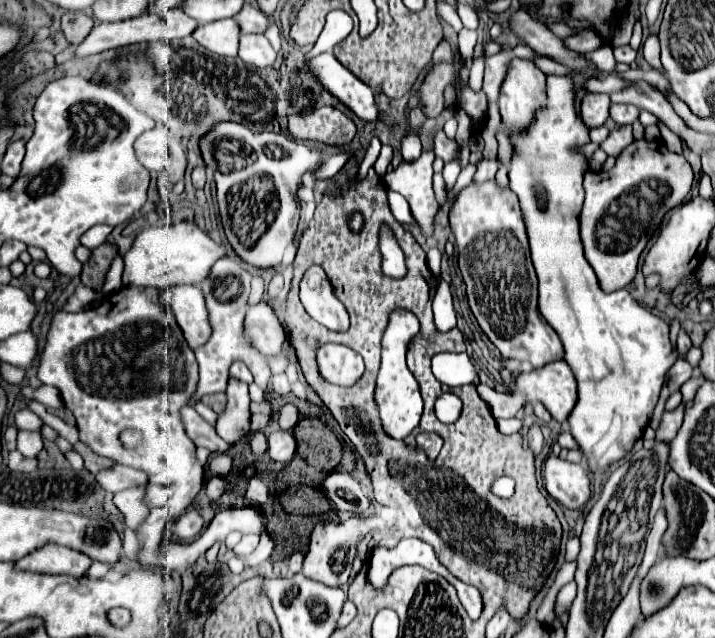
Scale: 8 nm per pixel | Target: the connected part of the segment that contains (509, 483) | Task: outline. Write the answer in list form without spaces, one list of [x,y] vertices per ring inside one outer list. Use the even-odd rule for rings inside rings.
[[[499,478],[499,482],[493,484],[495,486],[495,494],[497,496],[513,496],[513,488],[515,488],[515,482],[511,478]]]

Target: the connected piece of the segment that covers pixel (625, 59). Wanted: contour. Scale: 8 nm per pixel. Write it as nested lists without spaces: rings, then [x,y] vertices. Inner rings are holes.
[[[630,45],[617,48],[617,62],[630,65],[636,59],[637,51],[632,49]]]

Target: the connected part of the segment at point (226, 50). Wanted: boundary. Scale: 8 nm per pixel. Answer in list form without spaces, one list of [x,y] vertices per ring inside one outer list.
[[[233,18],[203,24],[193,32],[193,38],[199,44],[221,56],[237,56],[239,36],[241,36],[241,28]]]

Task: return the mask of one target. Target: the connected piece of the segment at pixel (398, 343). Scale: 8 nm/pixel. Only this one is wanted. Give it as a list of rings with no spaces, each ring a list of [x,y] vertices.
[[[395,310],[389,318],[389,326],[383,336],[383,360],[381,360],[381,370],[377,376],[377,386],[375,386],[375,404],[379,410],[383,430],[387,430],[387,436],[395,440],[407,438],[409,432],[415,430],[423,414],[423,398],[419,392],[419,384],[405,364],[407,342],[417,332],[419,332],[419,322],[409,310]]]

